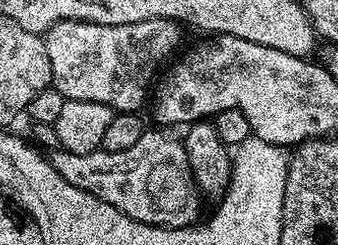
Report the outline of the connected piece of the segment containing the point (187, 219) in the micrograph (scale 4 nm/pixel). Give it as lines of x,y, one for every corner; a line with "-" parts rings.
160,127
145,128
142,139
126,151
107,153
97,149
95,153
74,155
58,148
51,150
50,160
54,171
79,190
88,191
132,219
152,226
180,229
195,224
199,218
202,198
197,191
190,163
186,159
183,140
171,137
171,132

